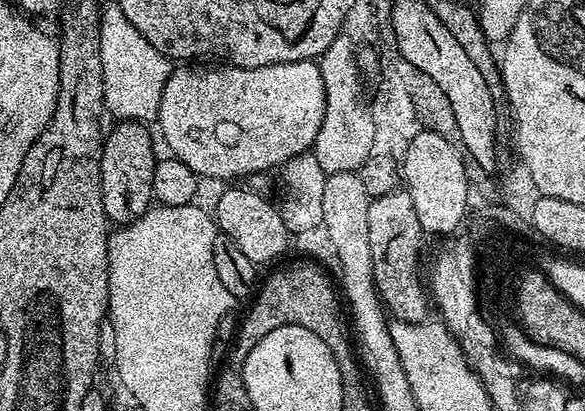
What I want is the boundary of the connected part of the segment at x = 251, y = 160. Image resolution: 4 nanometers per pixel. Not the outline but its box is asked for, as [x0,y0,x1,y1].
[158,61,326,179]

